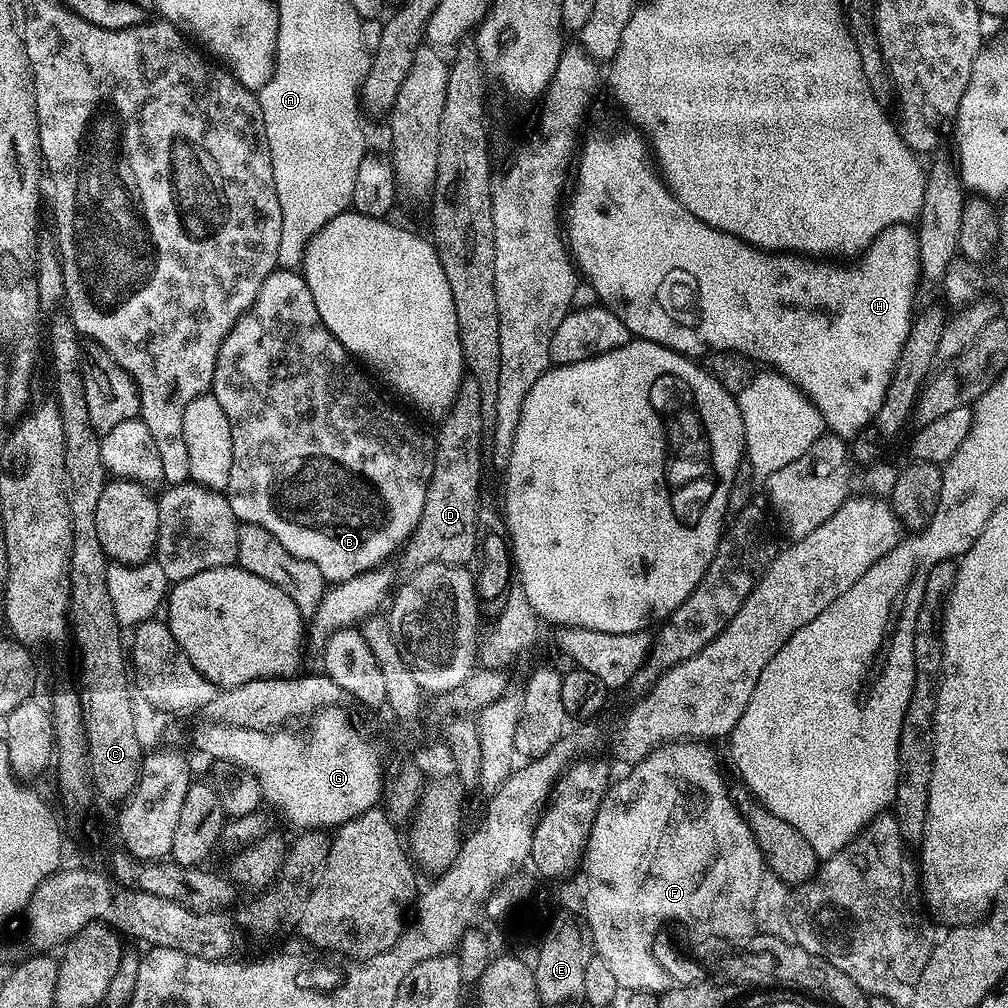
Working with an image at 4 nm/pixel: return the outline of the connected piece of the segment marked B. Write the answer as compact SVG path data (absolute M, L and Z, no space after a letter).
M277 270L264 279L254 302L242 313L222 342L210 389L211 395L218 398L218 406L226 410L226 418L230 418L234 450L234 458L230 462L230 482L226 489L230 510L234 510L237 521L270 530L270 534L274 534L274 538L278 538L278 542L282 542L290 554L306 558L306 562L314 562L328 582L349 580L383 565L387 561L384 559L408 540L422 518L422 506L426 506L426 490L430 486L436 457L433 437L419 432L398 409L391 408L376 393L375 386L356 369L355 363L357 361L330 334L330 330L326 330L322 318L318 318L314 294L310 294L310 286L306 286L303 275L294 270Z

